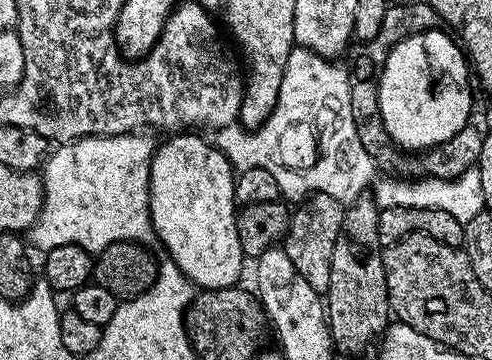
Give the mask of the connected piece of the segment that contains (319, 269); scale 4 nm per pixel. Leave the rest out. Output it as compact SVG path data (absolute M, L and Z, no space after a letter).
M310 194L292 211L289 220L289 232L283 239L283 249L291 256L291 264L299 268L299 276L315 288L315 292L325 296L329 293L333 259L337 246L337 237L343 234L343 206L329 195Z

